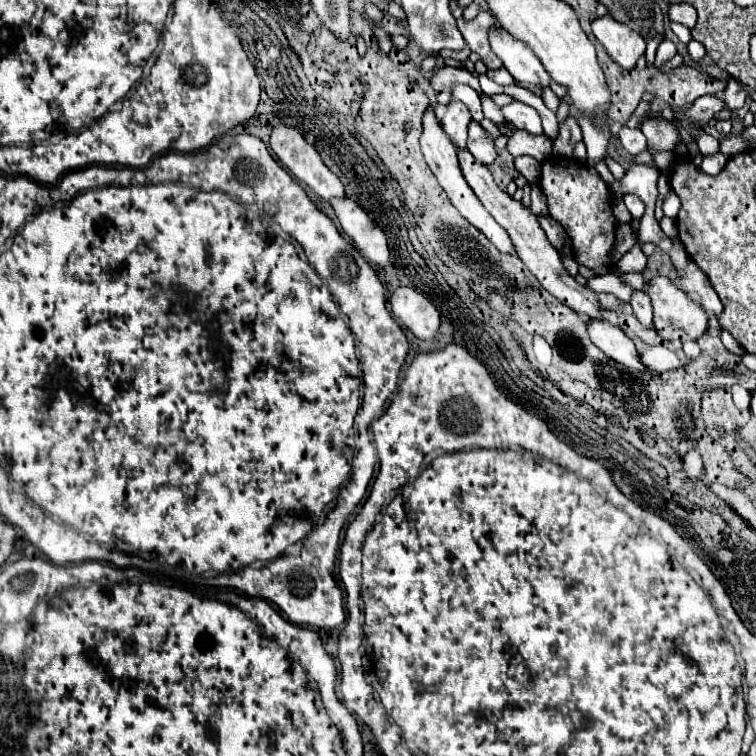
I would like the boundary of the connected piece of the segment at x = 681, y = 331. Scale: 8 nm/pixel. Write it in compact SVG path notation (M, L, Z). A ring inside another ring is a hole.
M654 277L648 285L646 285L646 293L652 299L652 307L654 307L654 329L658 331L658 335L664 341L692 341L698 339L708 325L708 317L704 313L704 309L692 301L682 289L678 289L668 277Z

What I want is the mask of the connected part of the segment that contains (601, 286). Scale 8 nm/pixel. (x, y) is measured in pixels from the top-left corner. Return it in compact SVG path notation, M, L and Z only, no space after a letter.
M600 275L600 277L592 277L588 279L588 287L596 293L614 293L616 297L620 297L622 301L630 301L630 293L632 293L632 287L624 285L620 281L620 277L616 275Z

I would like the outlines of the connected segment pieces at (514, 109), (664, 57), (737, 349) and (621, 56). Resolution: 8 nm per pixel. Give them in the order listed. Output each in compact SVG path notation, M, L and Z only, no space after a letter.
M512 101L510 105L504 105L500 111L502 111L504 119L508 123L512 123L516 129L524 129L524 131L534 133L534 135L540 135L542 133L540 115L532 107L524 105L520 101Z
M662 41L660 47L658 47L658 51L656 51L656 63L654 63L654 65L662 71L662 65L664 65L666 61L670 61L674 55L676 55L676 47L674 47L674 43L670 43L670 41Z
M722 329L722 333L720 333L720 339L722 339L722 343L724 343L724 347L728 349L728 351L732 351L734 355L742 355L744 353L744 349L742 349L742 345L728 333L728 331L724 331Z
M610 15L598 17L592 21L592 33L602 43L606 53L622 67L634 69L636 61L644 55L646 41L642 35L634 33L628 25L614 21Z

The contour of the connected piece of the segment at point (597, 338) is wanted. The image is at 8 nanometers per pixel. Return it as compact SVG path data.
M590 321L588 333L590 333L592 343L600 347L610 359L614 359L616 363L624 367L644 373L644 365L638 357L638 351L622 329L610 325L608 321Z

